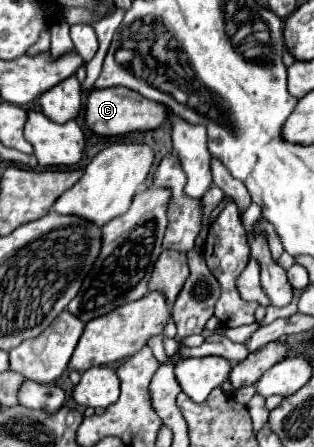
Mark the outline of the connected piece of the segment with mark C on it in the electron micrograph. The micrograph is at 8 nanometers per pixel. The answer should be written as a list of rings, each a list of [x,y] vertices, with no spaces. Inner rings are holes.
[[[103,88],[93,90],[85,104],[85,120],[95,134],[101,136],[123,136],[129,132],[145,132],[159,128],[169,118],[165,104],[147,100],[129,88]]]

